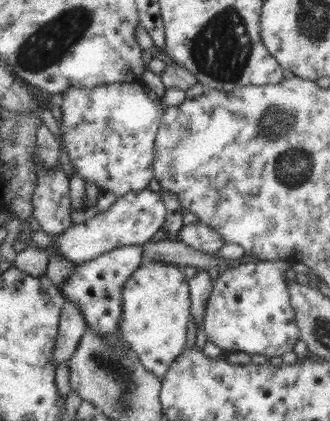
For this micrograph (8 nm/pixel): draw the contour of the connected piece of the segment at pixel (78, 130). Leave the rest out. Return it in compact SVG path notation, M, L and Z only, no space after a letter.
M140 81L103 84L92 89L71 86L61 94L58 100L63 120L59 125L61 136L75 173L85 182L92 182L100 188L101 192L113 192L117 197L122 197L131 191L140 191L155 186L152 167L154 140L160 125L160 118L163 118L165 102L161 101L151 89L146 88Z

